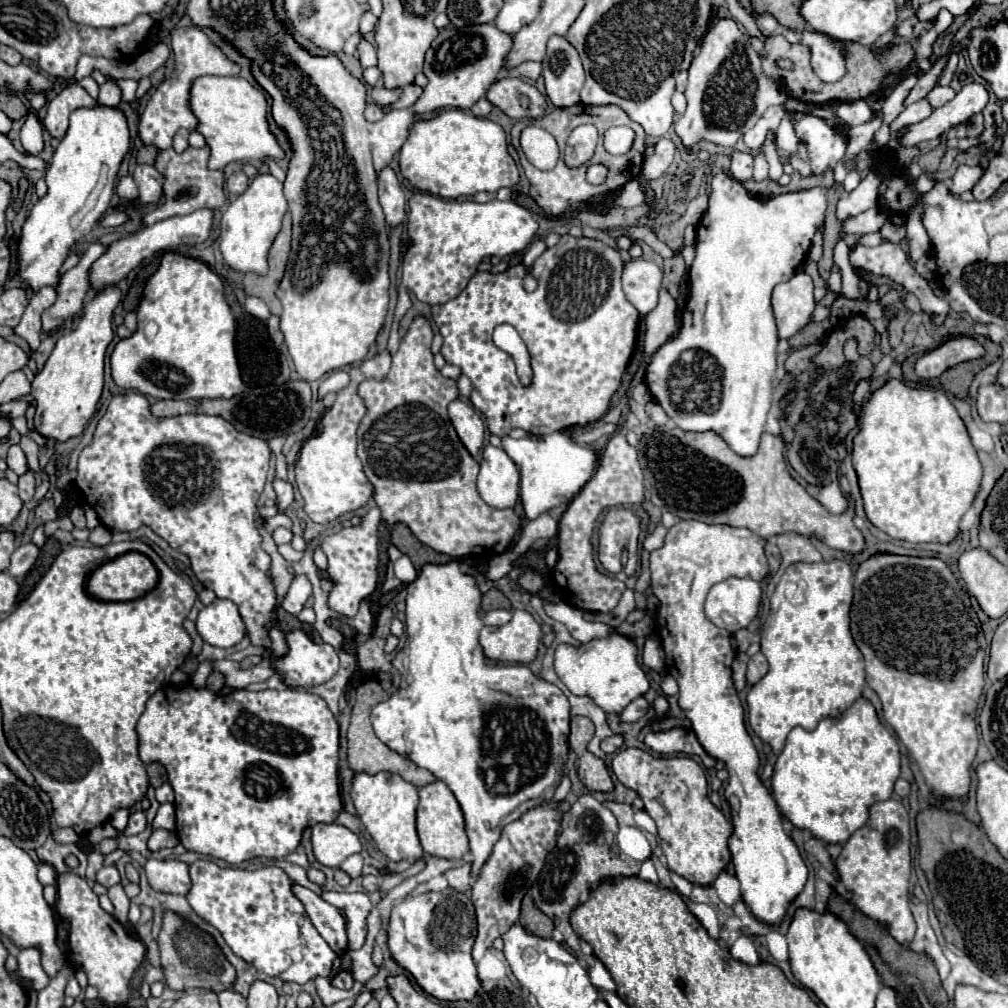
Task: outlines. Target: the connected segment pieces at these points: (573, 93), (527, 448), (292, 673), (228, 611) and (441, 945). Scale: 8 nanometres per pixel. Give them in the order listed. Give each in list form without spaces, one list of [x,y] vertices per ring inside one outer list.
[[[552,36],[548,40],[548,52],[542,60],[542,68],[546,94],[554,106],[564,108],[580,102],[584,68],[576,48],[564,36]]]
[[[554,432],[548,438],[540,440],[514,440],[510,436],[504,436],[502,448],[520,468],[520,500],[530,520],[560,504],[568,504],[592,478],[598,460],[598,454],[594,450],[590,450],[588,446],[574,444],[564,432]]]
[[[302,630],[286,634],[288,654],[272,658],[276,672],[288,686],[316,686],[338,672],[338,652],[322,642],[312,642]]]
[[[216,598],[210,606],[204,606],[198,612],[196,630],[206,644],[218,648],[232,648],[246,634],[236,604],[220,598]]]
[[[450,890],[408,896],[392,908],[386,934],[392,958],[414,976],[426,994],[454,1002],[472,1000],[482,988],[476,962],[472,960],[476,914],[466,894]]]

